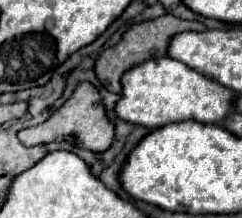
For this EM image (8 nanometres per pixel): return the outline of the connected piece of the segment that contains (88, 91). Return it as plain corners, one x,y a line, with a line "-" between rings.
79,82
75,92
71,94
69,100
63,102
63,106
43,124
37,124
33,128
25,128
19,134
21,144
25,146
37,146
37,144
45,144
45,142
55,142
55,140
73,140
79,142
81,148
87,148
91,152
103,152
111,146
113,142
113,124
109,124
107,116
105,116
105,108
101,104
101,96
97,92
97,88
89,82

